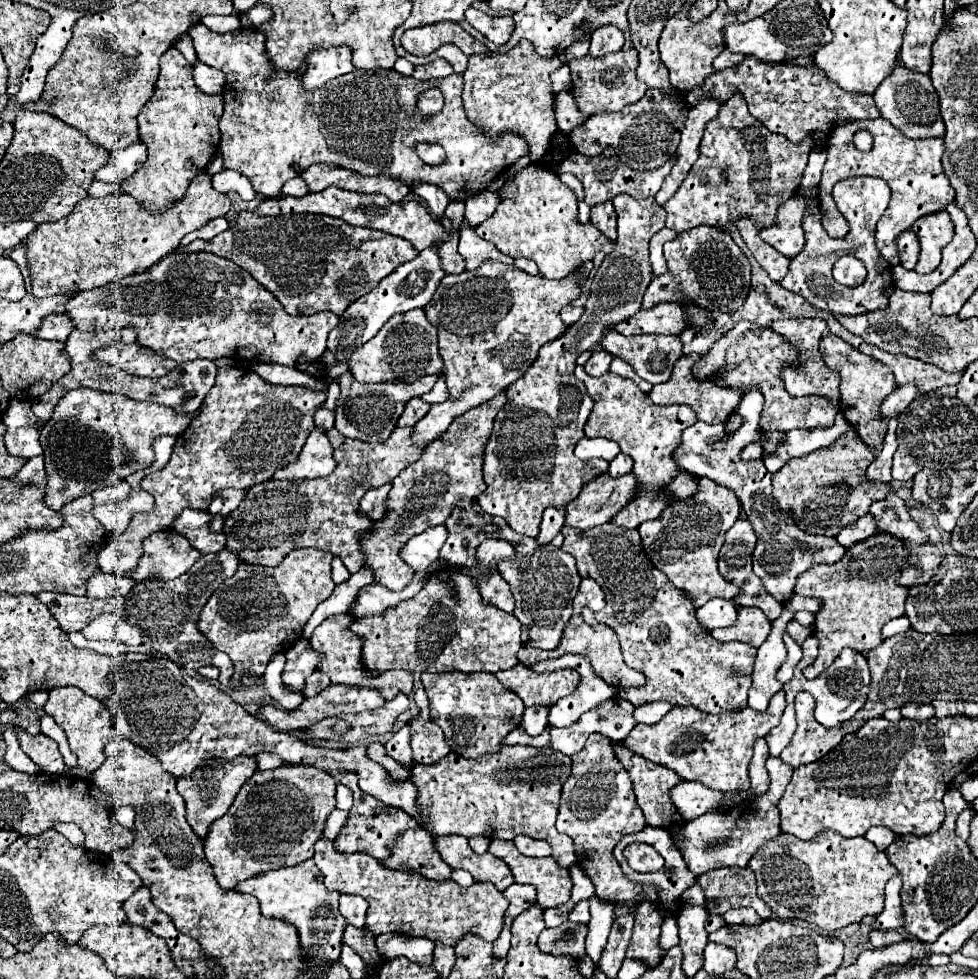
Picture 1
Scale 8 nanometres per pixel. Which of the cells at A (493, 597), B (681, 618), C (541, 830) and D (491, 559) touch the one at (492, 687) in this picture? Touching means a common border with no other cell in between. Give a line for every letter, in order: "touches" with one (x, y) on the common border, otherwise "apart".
A: apart
B: apart
C: touches (478, 755)
D: touches (459, 671)

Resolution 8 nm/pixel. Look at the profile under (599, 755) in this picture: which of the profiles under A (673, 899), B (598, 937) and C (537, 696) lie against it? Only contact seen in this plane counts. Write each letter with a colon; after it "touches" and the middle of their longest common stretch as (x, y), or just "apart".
A: touches (624, 873)
B: touches (605, 900)
C: apart

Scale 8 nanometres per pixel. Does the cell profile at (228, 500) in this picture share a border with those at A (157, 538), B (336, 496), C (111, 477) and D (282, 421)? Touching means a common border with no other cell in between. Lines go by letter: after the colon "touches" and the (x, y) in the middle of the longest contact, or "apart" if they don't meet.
A: apart
B: touches (238, 505)
C: apart
D: touches (224, 489)

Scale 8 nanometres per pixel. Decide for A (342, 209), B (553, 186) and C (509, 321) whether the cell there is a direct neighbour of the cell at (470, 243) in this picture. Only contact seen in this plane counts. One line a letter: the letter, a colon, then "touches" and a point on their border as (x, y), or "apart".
A: touches (457, 248)
B: touches (493, 244)
C: touches (490, 260)

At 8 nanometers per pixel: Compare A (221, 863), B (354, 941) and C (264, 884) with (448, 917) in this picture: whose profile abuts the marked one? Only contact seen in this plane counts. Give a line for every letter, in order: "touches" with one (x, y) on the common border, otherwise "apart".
A: touches (314, 845)
B: touches (371, 931)
C: touches (322, 877)

